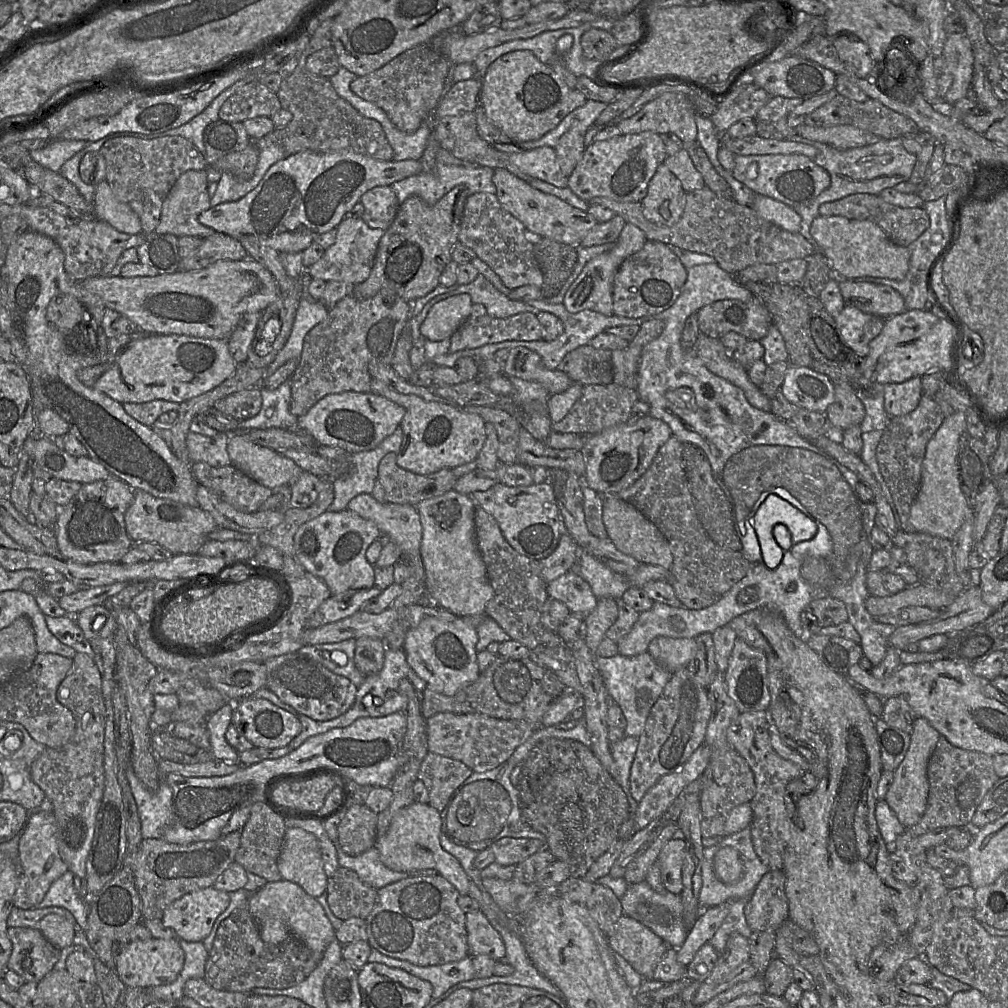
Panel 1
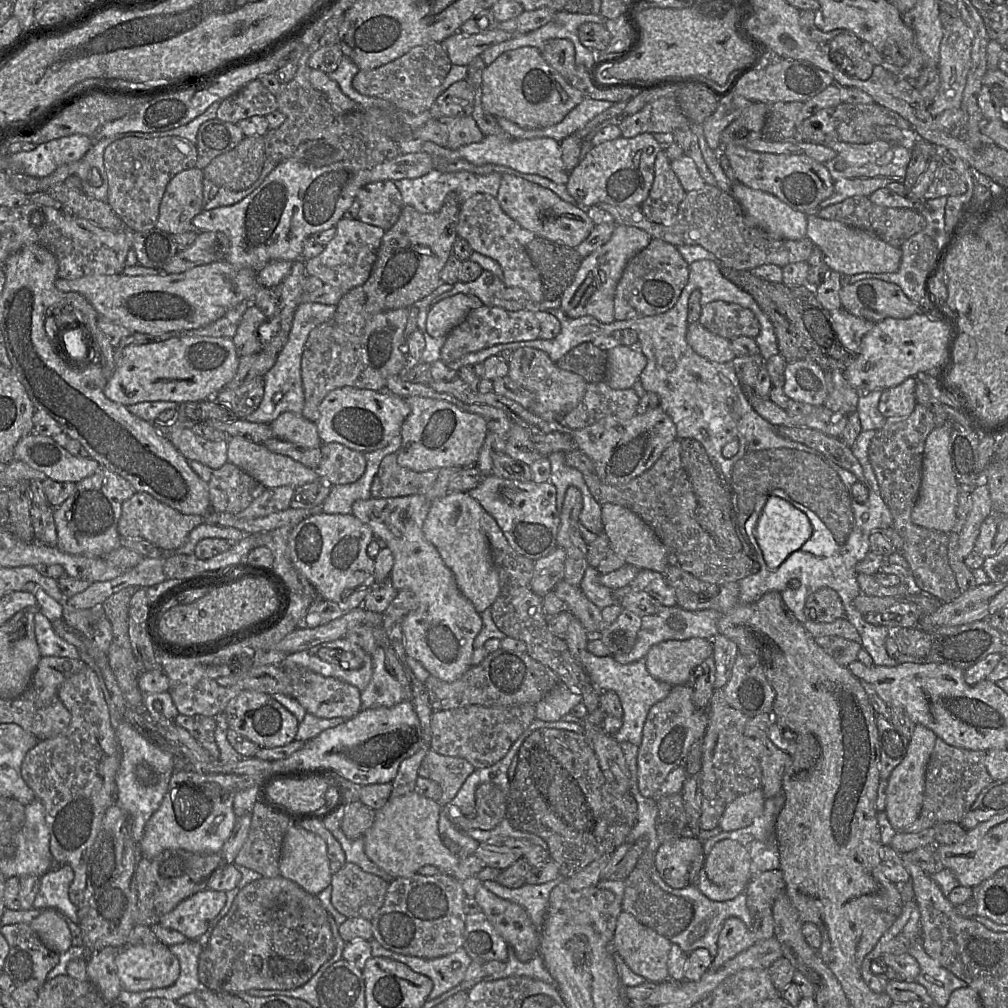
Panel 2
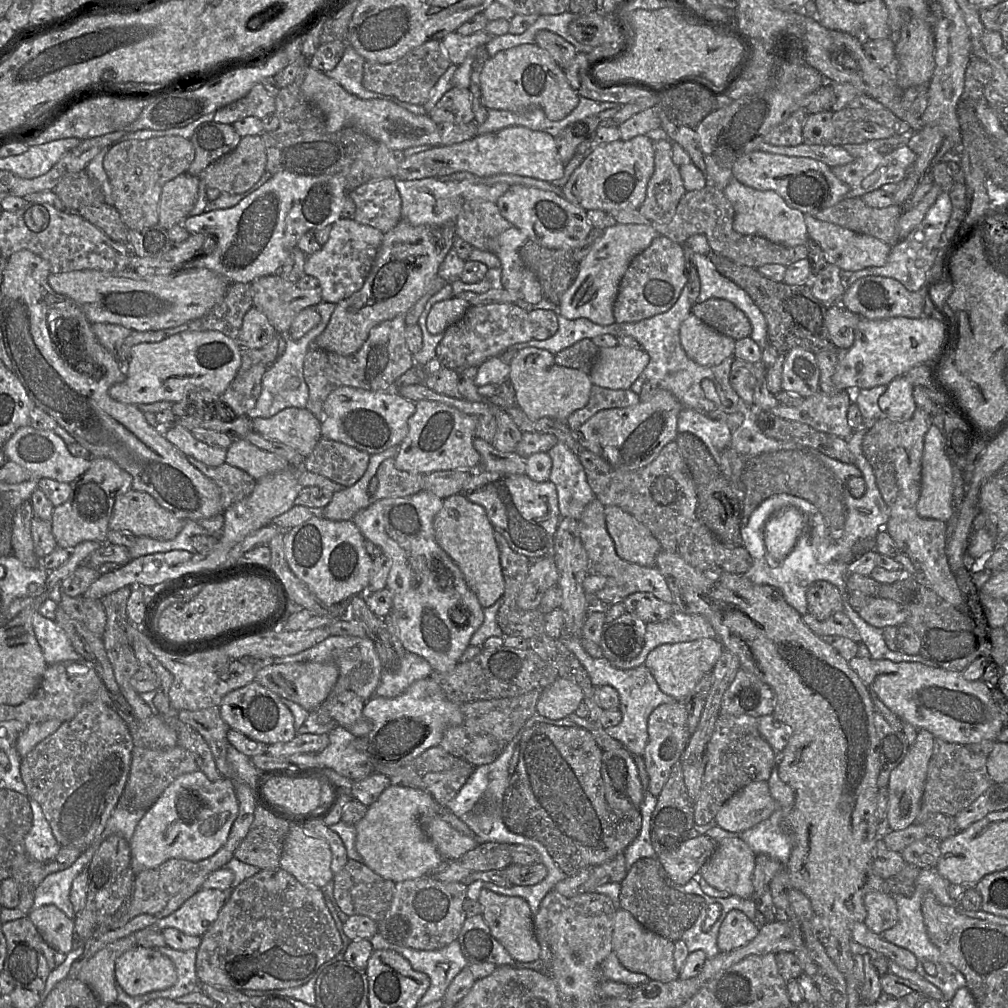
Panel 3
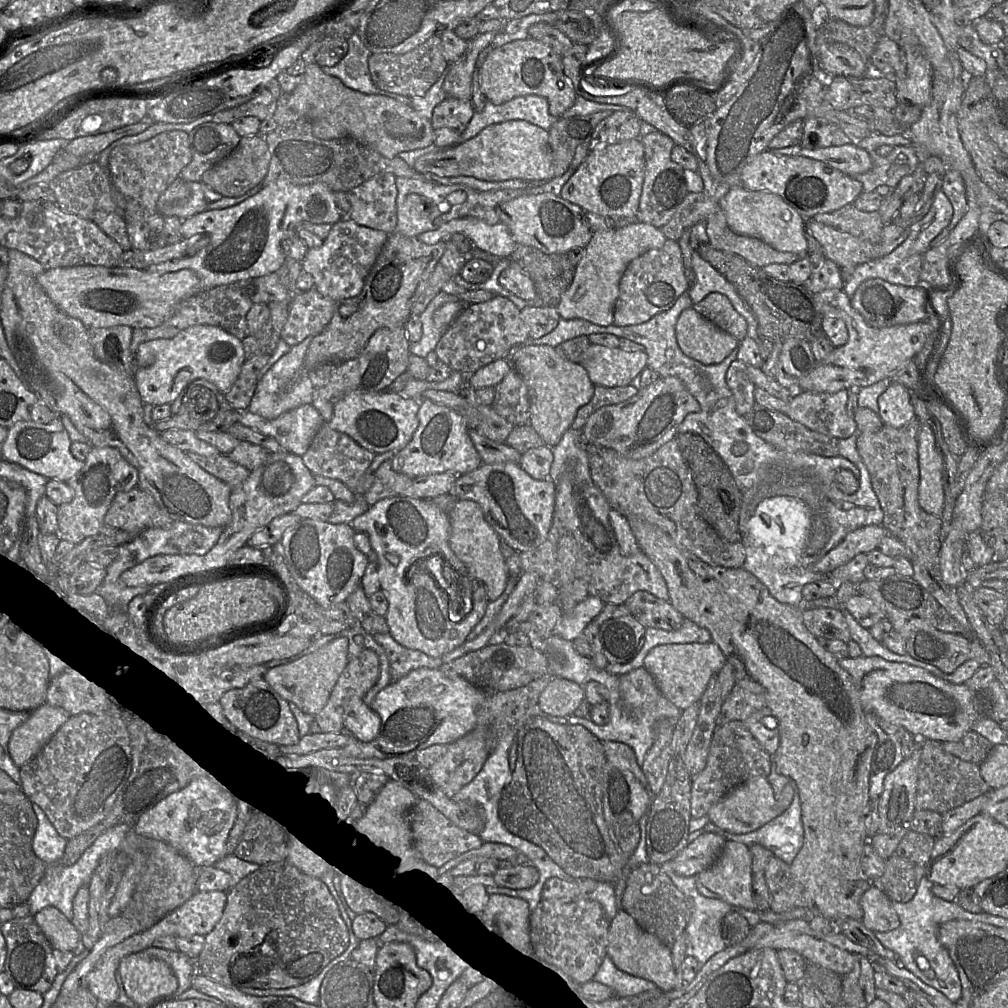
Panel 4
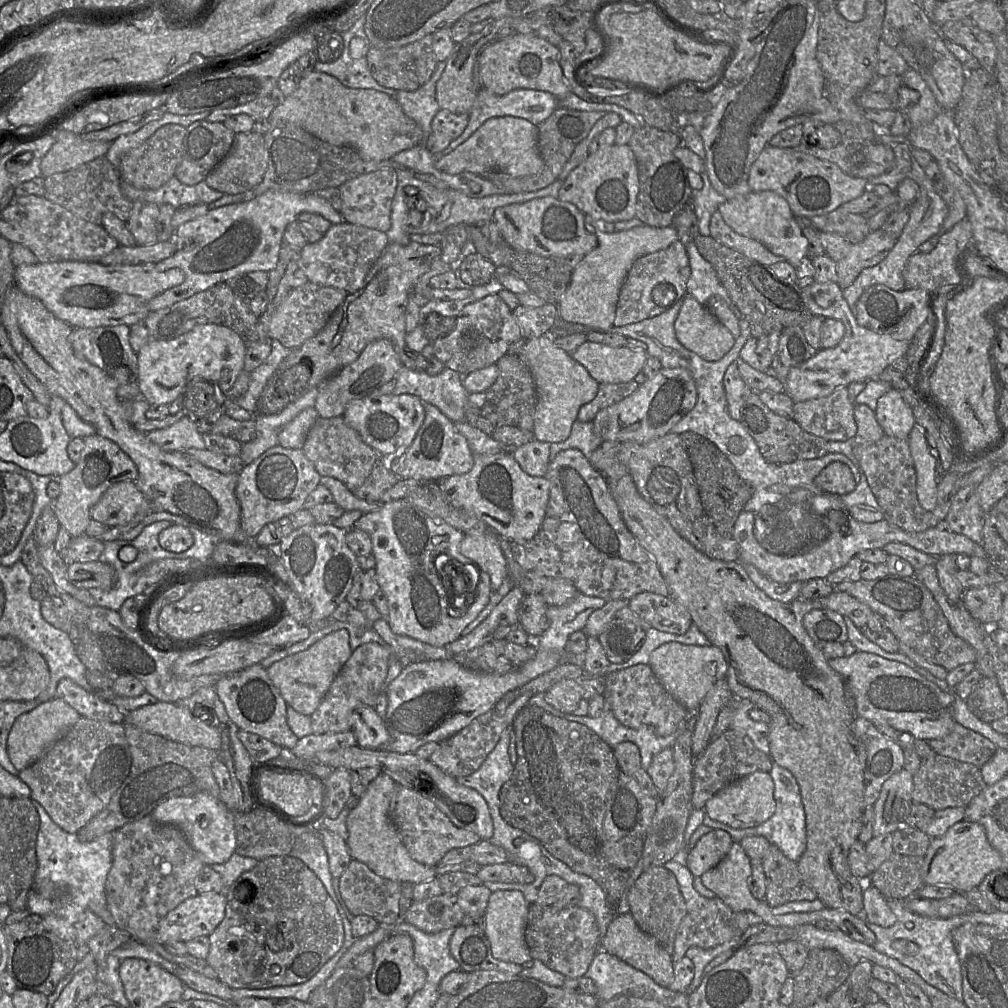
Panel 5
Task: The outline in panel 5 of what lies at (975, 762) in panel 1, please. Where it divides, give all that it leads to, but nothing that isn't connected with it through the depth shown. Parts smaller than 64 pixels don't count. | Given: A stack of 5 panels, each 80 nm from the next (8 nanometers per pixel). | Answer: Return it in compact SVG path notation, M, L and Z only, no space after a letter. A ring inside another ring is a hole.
M940 754L921 760L919 769L913 775L913 783L912 801L925 804L935 811L952 807L966 807L987 787L981 774L981 768Z

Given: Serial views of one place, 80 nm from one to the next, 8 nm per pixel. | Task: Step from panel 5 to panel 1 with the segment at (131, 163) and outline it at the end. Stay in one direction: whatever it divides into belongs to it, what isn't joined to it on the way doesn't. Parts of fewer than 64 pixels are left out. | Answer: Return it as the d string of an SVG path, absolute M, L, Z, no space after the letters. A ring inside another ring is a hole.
M182 136L152 140L118 137L107 140L100 152L106 161L106 180L113 194L138 214L144 234L155 231L160 221L162 204L177 179L186 171L210 167L195 145Z

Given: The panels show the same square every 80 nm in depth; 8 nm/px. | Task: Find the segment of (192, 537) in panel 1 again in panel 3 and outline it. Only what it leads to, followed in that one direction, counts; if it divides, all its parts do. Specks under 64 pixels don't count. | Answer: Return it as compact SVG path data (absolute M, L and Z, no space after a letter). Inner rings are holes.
M130 489L116 497L109 530L130 532L136 537L174 539L186 521L162 507L150 494Z

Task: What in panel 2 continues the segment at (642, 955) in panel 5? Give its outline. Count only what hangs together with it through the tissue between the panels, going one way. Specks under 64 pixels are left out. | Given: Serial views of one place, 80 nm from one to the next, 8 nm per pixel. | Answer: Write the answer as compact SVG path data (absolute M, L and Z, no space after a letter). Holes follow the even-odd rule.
M622 911L617 919L616 928L610 948L618 953L627 966L637 975L654 983L668 981L667 961L672 943L668 938L658 934L640 923L633 915Z

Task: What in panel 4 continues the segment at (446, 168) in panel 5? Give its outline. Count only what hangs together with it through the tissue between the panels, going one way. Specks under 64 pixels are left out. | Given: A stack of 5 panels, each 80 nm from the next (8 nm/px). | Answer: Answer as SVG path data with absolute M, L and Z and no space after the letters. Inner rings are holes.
M525 120L491 124L467 141L420 156L415 161L413 169L422 174L439 177L471 176L484 181L522 179L528 182L547 182L554 177L548 131Z

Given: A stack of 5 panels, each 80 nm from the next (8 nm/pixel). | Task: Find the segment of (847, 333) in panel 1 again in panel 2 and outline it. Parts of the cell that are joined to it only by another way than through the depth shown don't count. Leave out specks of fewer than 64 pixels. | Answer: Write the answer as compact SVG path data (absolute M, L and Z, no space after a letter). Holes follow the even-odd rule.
M843 308L829 312L842 345L849 352L857 355L860 352L863 337L874 327L875 323L854 316Z

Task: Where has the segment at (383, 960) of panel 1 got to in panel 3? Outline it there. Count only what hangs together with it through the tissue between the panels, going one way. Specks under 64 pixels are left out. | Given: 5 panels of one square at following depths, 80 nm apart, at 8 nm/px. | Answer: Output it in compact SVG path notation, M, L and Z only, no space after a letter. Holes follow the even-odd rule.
M379 933L369 941L373 950L393 950L407 959L414 970L428 975L430 987L420 999L419 1007L442 1000L453 979L469 966L458 940L433 951L397 946L388 942Z

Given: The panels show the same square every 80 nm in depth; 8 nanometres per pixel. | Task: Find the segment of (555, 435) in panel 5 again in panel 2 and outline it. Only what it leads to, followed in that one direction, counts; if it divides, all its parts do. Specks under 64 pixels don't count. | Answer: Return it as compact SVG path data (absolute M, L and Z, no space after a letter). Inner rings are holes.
M523 347L513 351L508 362L508 377L531 392L547 411L563 416L573 410L583 399L588 383L576 373L559 368L542 350Z

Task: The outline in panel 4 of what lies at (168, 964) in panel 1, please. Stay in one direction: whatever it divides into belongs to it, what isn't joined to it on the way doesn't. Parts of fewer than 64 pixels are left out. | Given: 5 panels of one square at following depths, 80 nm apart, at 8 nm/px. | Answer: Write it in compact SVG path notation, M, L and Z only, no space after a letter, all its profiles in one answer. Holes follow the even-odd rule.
M142 952L122 958L117 971L127 997L138 1005L154 1005L169 999L178 987L168 964Z

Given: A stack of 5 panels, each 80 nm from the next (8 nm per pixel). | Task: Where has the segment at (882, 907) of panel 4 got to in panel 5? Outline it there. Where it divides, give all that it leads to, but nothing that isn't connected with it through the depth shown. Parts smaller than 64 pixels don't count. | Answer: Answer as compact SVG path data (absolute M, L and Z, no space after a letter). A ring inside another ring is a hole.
M866 883L863 889L862 917L867 923L882 927L891 927L897 921L897 917L888 905L888 899L870 883Z

